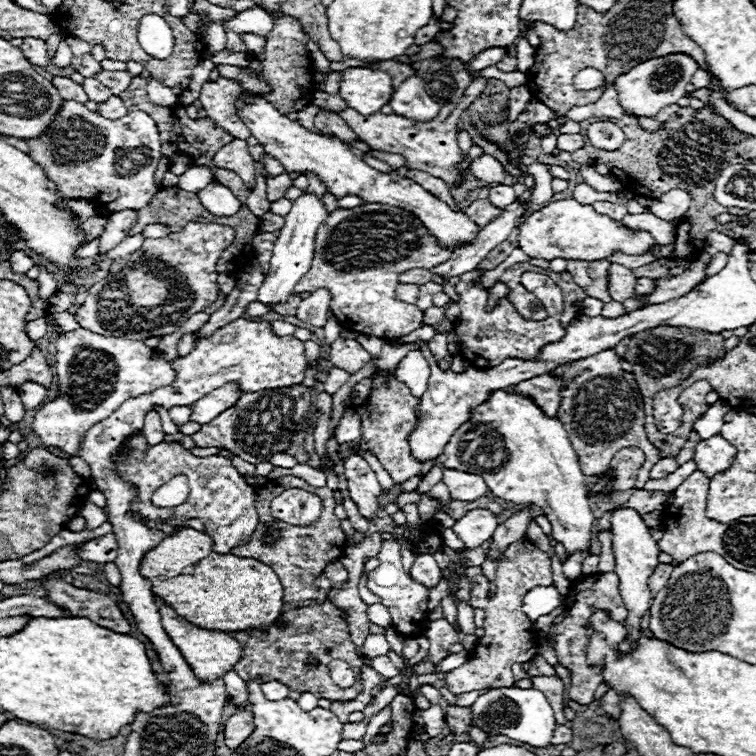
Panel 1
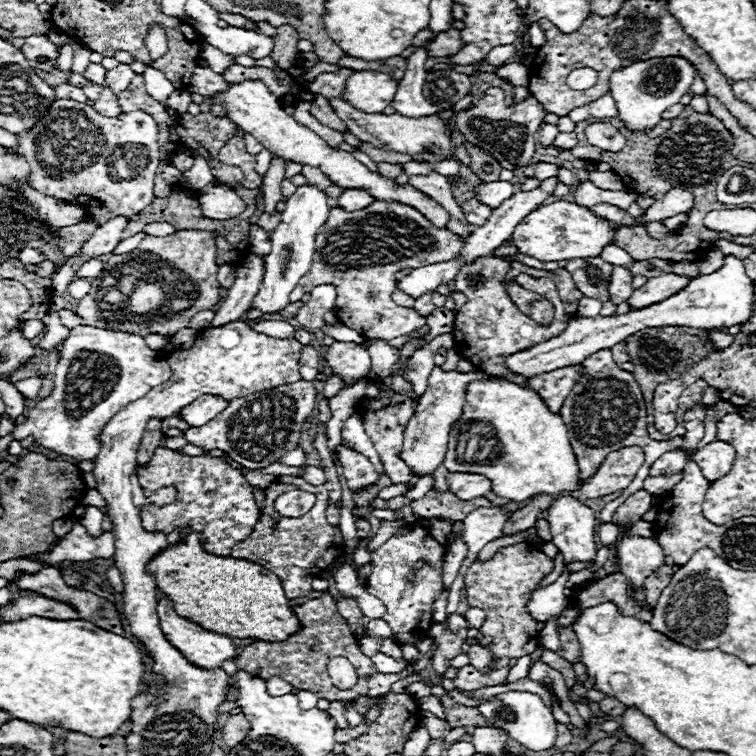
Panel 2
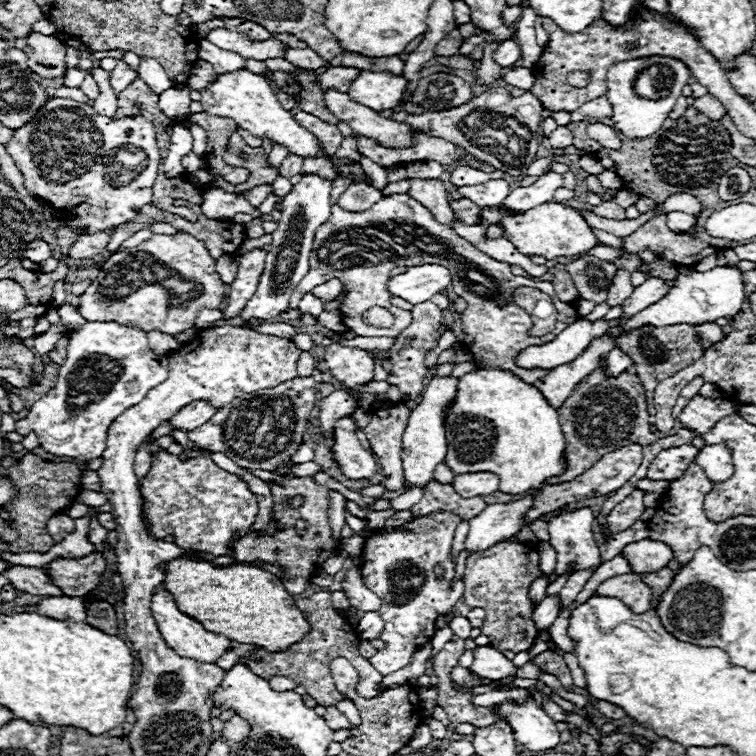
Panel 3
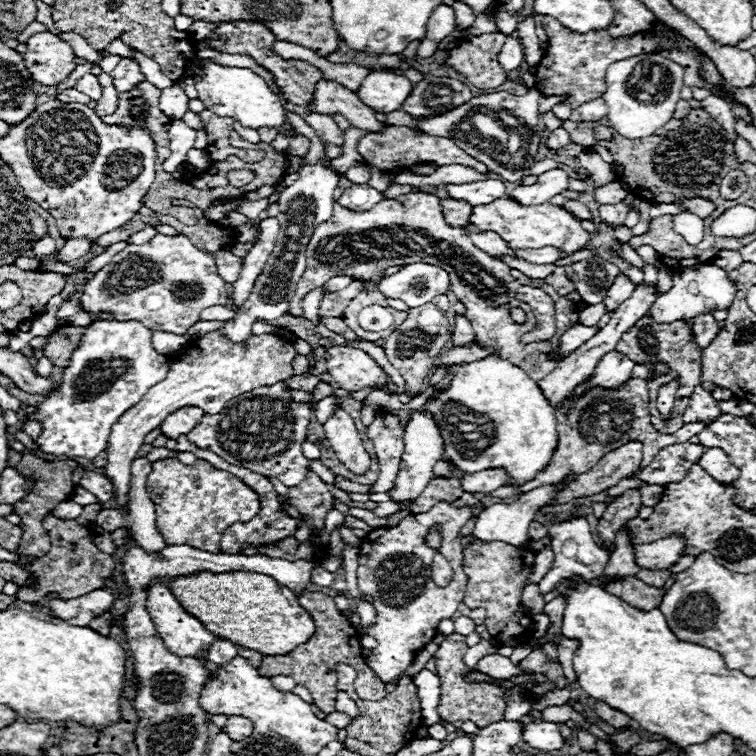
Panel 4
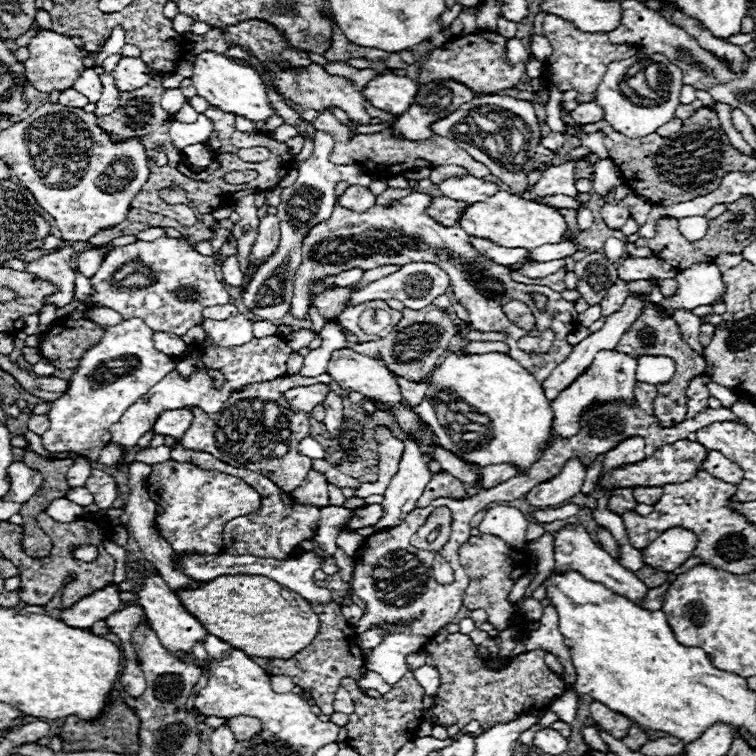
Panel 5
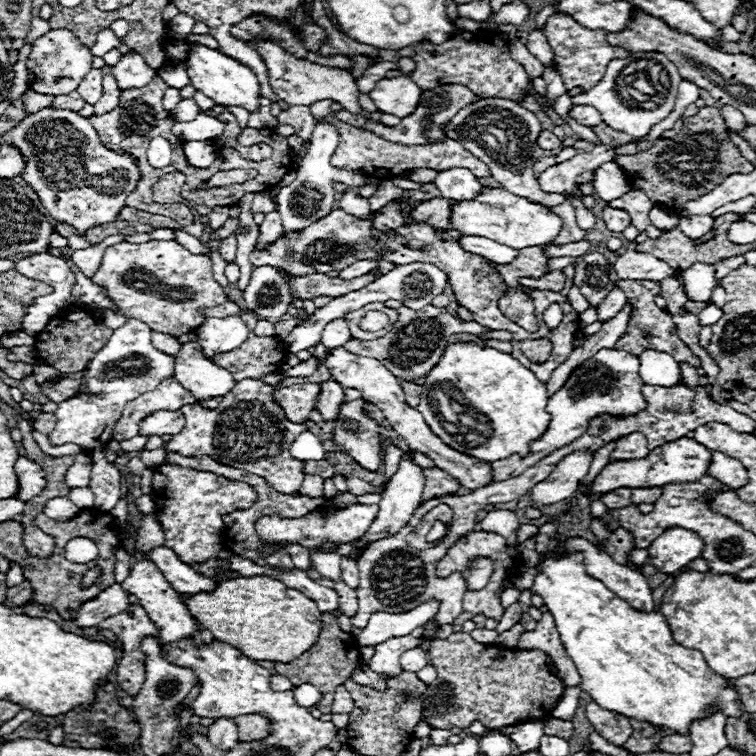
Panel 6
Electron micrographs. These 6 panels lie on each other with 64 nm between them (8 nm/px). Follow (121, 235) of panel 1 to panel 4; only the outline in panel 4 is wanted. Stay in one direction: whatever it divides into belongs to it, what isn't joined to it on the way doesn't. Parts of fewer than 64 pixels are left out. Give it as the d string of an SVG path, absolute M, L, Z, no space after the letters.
M74 238L74 240L66 240L64 248L54 256L56 262L72 262L76 258L82 258L88 254L88 248L90 244L94 244L92 240L86 240L86 238Z

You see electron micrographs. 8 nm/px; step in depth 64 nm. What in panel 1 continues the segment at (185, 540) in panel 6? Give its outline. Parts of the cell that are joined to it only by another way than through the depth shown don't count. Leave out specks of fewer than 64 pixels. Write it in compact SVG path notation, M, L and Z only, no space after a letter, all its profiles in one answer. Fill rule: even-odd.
M142 434L132 436L120 456L118 462L118 472L136 484L138 488L138 498L132 504L132 508L142 516L148 518L150 524L158 522L158 528L162 532L172 532L180 522L190 520L190 518L200 518L204 520L204 532L212 536L216 552L232 552L232 548L242 546L250 540L252 532L256 530L258 524L258 514L254 506L256 490L244 482L244 476L236 472L232 462L224 456L206 456L198 458L192 456L190 450L182 448L180 444L172 442L162 442L152 448L146 446L146 440ZM184 474L188 478L190 494L184 504L174 506L174 508L158 508L150 502L150 496L156 488L160 488L164 482L172 480L174 476Z

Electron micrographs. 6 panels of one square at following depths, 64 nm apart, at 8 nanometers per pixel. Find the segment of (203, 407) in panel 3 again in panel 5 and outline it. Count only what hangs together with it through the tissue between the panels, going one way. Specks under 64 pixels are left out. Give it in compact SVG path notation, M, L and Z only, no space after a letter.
M180 408L176 412L164 412L156 418L156 424L152 426L154 434L162 434L162 436L174 436L180 438L188 426L192 422L192 412L186 408Z

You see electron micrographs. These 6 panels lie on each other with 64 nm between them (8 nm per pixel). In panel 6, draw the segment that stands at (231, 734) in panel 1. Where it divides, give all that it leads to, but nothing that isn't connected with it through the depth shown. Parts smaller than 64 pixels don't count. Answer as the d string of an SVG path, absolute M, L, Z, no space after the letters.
M244 714L236 718L238 724L238 740L250 742L250 740L262 740L270 734L270 720L260 714Z

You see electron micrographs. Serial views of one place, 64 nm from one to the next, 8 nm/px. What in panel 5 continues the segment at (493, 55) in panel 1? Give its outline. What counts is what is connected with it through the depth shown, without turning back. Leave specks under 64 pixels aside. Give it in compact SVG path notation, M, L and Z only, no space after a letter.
M510 38L510 40L506 42L506 58L508 58L510 64L528 62L530 52L528 52L528 48L524 46L524 42L520 42L518 38Z

